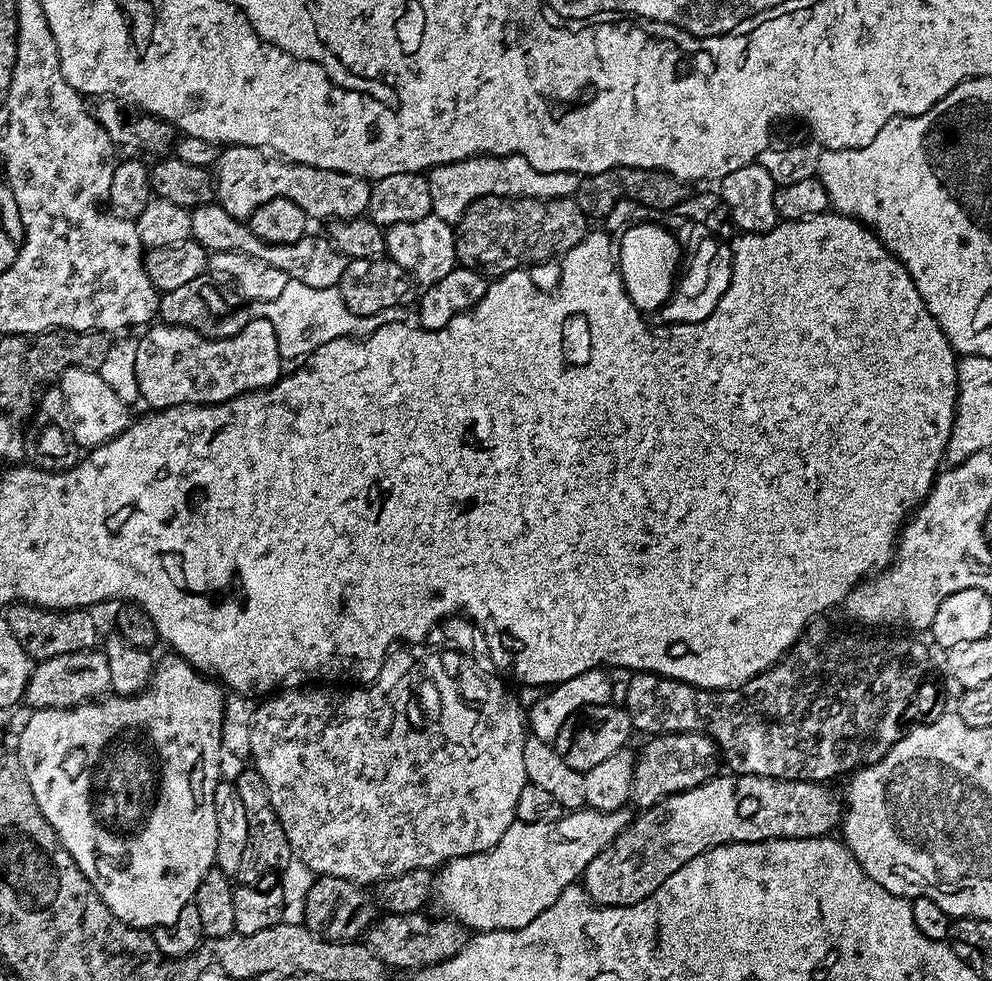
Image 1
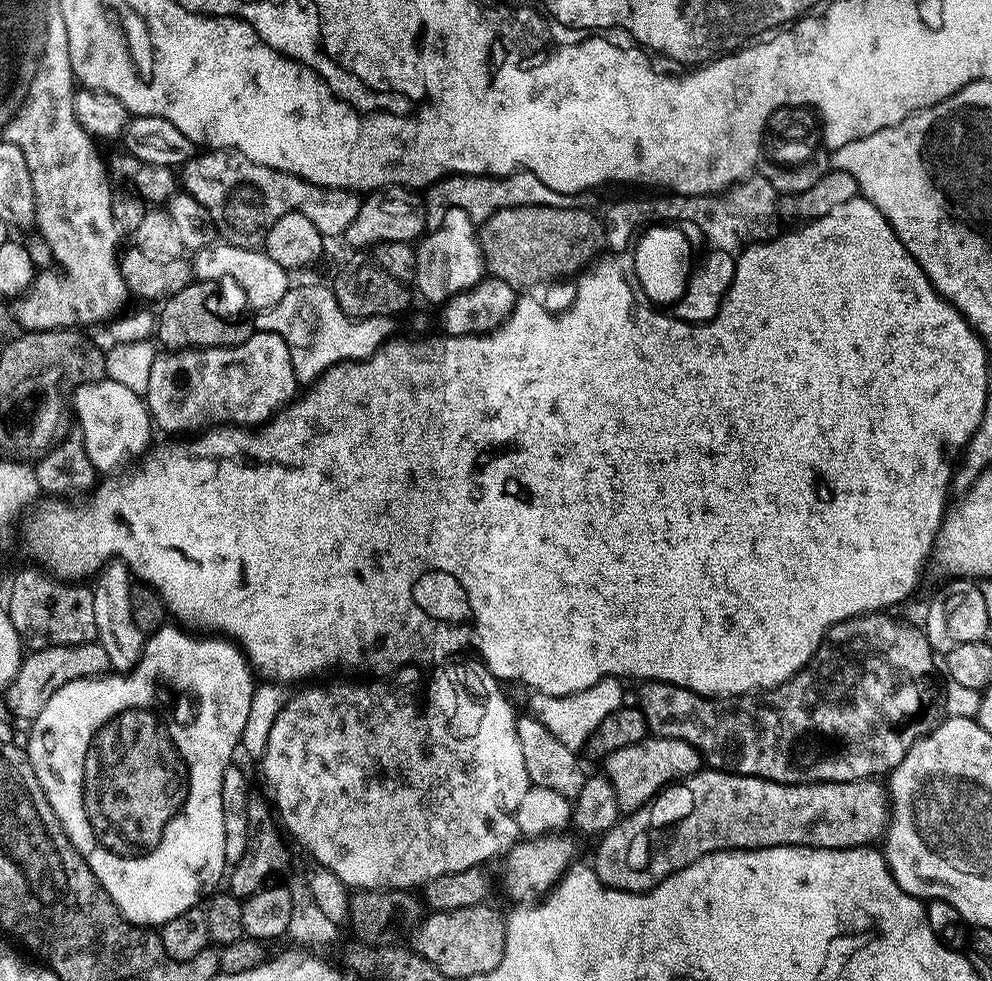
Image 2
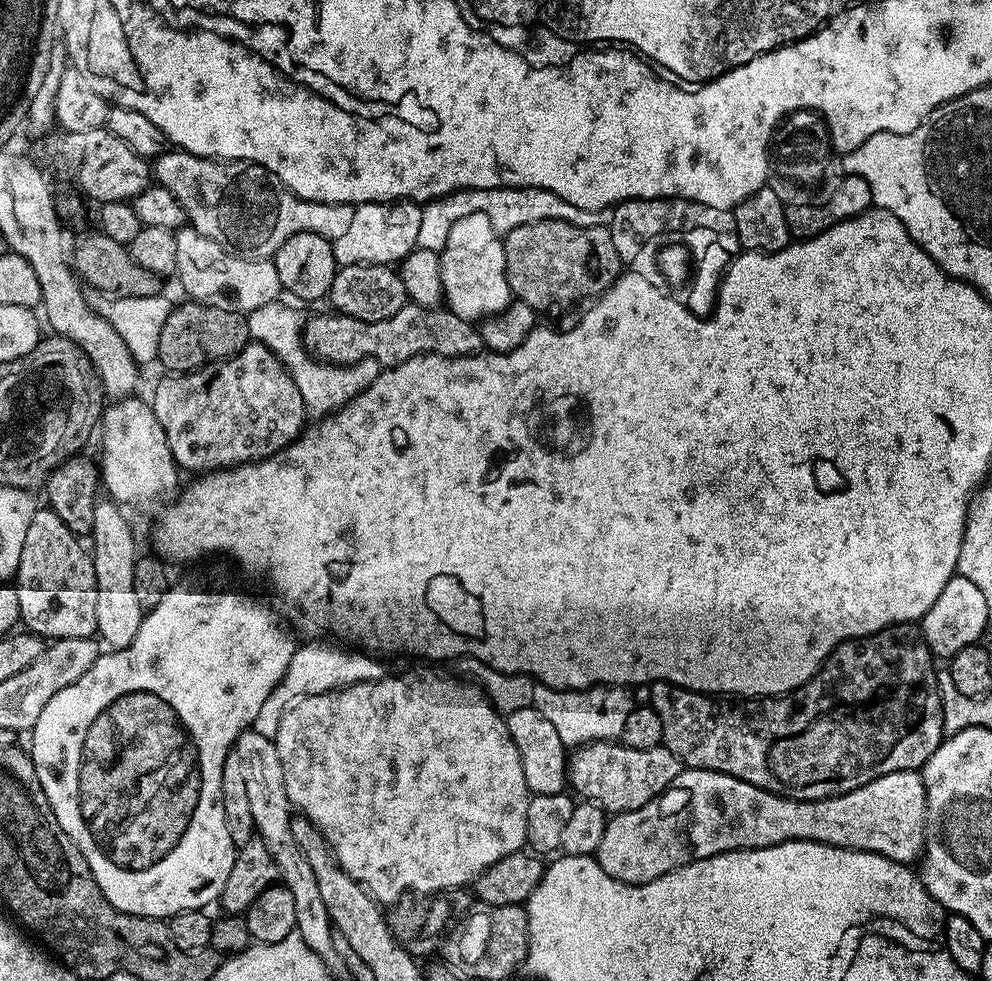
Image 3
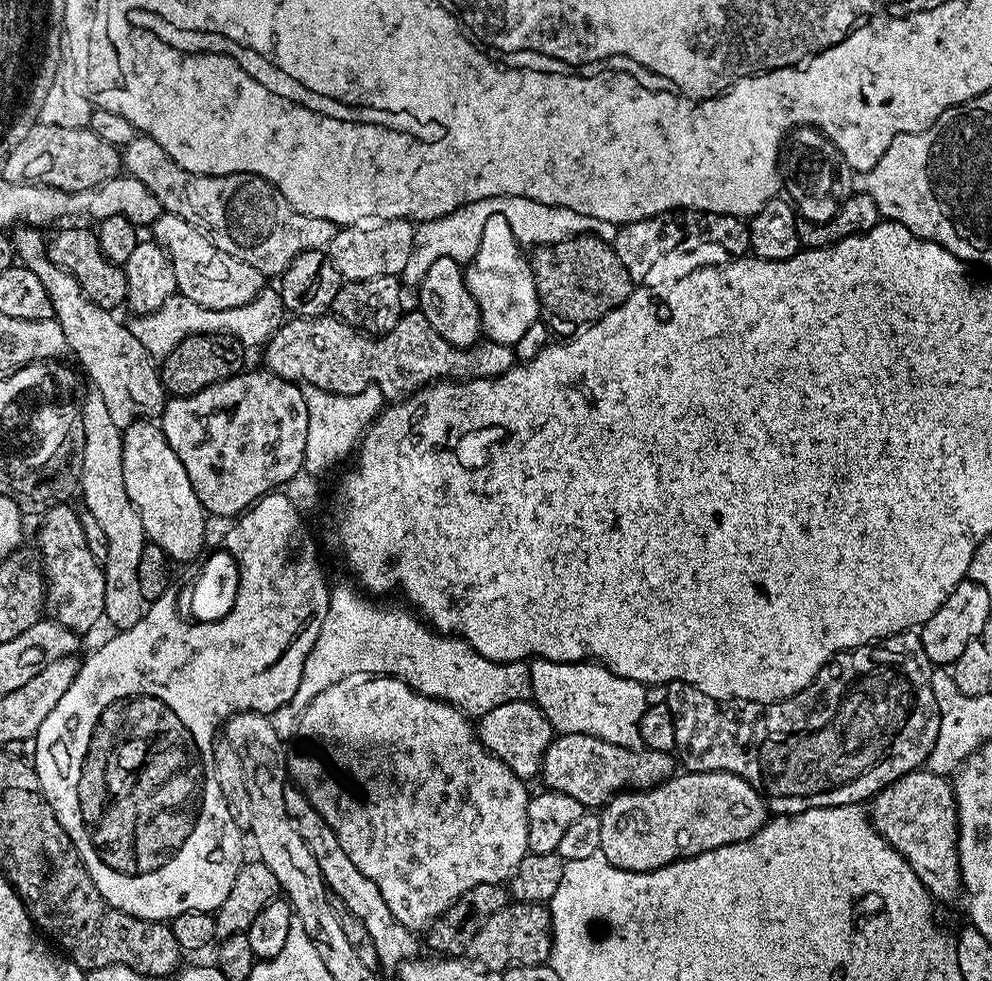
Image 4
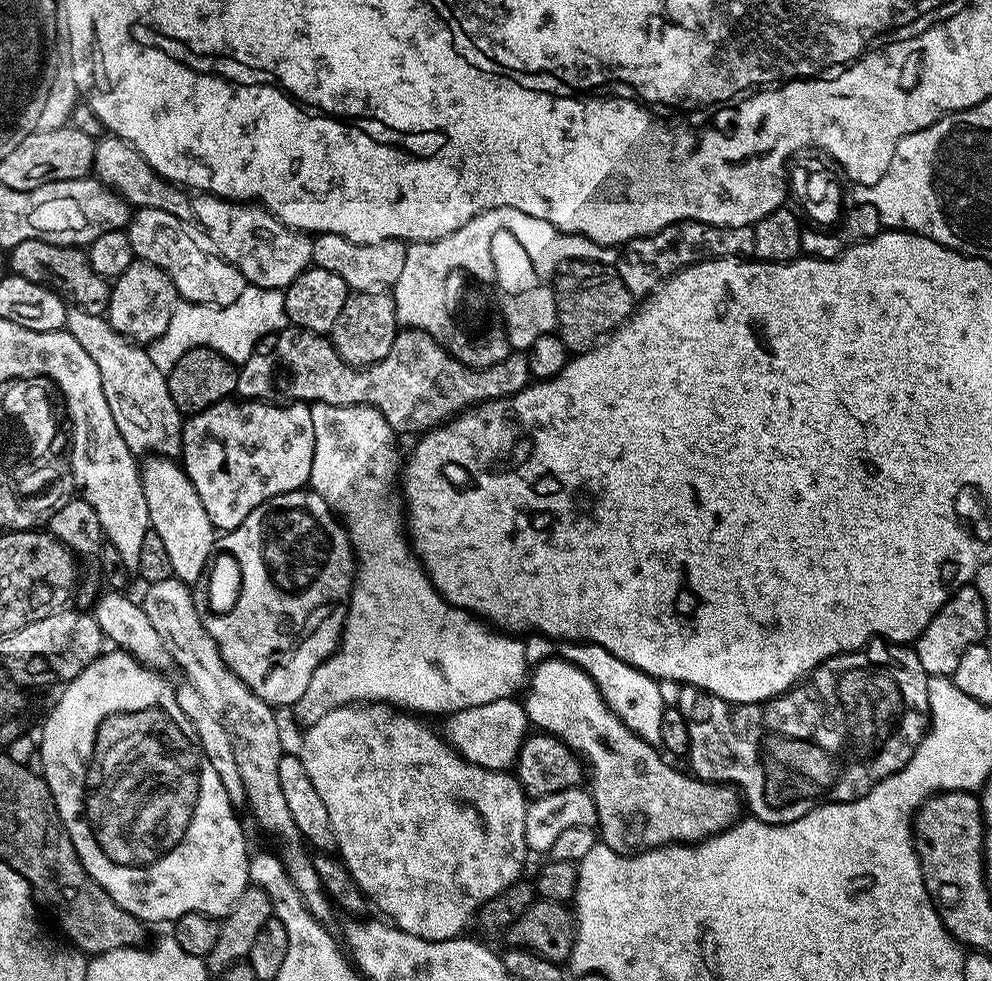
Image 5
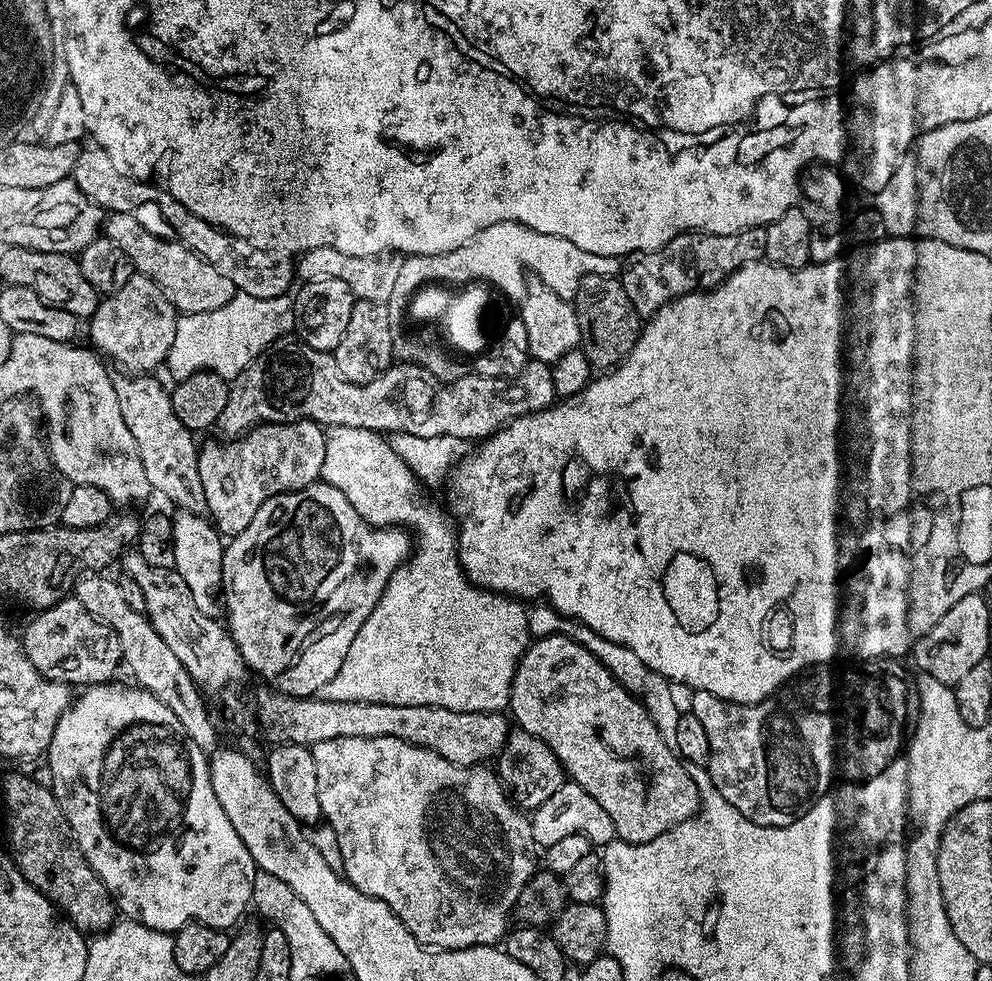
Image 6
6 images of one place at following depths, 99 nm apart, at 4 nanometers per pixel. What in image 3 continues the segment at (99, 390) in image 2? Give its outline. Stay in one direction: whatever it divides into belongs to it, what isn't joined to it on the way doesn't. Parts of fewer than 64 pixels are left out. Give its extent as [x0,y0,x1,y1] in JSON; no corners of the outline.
[98,394,178,508]

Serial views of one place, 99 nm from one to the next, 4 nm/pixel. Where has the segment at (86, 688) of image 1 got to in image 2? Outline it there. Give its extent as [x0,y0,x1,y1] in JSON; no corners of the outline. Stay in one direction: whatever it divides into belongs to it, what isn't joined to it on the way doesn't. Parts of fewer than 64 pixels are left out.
[2,642,109,722]

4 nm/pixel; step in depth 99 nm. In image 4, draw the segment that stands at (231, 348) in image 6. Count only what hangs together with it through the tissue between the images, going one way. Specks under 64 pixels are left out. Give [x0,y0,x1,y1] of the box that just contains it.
[130,286,286,362]

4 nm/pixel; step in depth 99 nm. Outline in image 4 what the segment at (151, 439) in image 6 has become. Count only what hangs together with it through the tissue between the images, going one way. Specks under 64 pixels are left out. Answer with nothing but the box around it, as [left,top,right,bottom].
[11,226,166,430]

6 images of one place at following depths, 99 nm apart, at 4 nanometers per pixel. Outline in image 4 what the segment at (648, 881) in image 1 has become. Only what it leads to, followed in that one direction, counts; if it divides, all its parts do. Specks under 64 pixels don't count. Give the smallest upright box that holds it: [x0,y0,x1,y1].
[599,770,961,904]

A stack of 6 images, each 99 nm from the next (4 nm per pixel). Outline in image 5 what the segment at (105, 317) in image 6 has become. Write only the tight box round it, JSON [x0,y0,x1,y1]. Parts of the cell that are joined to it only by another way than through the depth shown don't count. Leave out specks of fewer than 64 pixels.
[108,259,178,342]

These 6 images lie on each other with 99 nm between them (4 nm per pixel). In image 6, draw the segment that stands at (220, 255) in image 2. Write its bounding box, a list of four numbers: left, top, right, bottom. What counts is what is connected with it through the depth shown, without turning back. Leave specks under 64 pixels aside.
[102,212,237,314]

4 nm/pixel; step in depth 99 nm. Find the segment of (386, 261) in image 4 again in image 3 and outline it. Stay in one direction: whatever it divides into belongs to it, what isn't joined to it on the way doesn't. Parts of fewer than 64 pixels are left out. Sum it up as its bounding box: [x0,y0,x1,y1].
[332,200,422,266]

